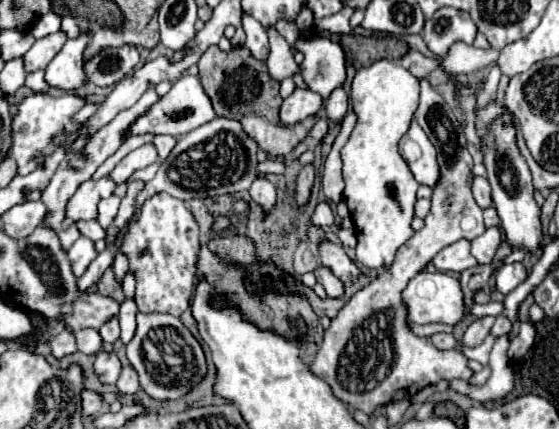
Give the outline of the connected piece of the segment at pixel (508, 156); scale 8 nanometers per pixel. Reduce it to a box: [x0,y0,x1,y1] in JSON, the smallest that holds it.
[483,116,543,254]

